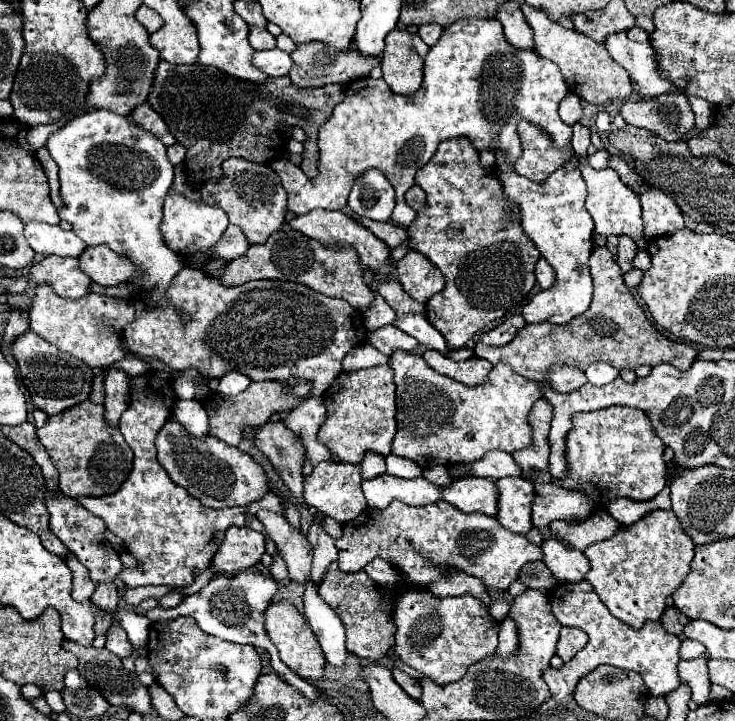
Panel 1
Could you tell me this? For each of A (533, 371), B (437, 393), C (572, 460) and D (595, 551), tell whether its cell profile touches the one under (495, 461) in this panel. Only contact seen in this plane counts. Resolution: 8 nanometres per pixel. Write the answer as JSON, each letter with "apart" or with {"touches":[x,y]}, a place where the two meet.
{"A":"apart","B":{"touches":[488,452]},"C":"apart","D":"apart"}

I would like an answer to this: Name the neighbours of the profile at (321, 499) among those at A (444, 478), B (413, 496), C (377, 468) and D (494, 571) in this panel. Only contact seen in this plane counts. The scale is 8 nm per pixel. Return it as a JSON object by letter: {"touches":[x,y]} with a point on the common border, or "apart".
{"A":"apart","B":{"touches":[363,493]},"C":{"touches":[360,472]},"D":{"touches":[357,516]}}

